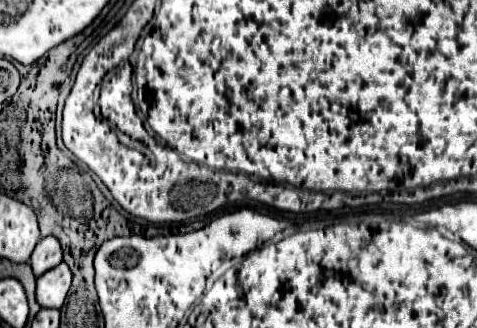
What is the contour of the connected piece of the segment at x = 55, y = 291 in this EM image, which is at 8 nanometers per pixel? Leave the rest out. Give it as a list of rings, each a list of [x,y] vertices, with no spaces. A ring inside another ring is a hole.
[[[65,262],[37,278],[37,302],[41,308],[61,308],[71,286],[71,270]]]

